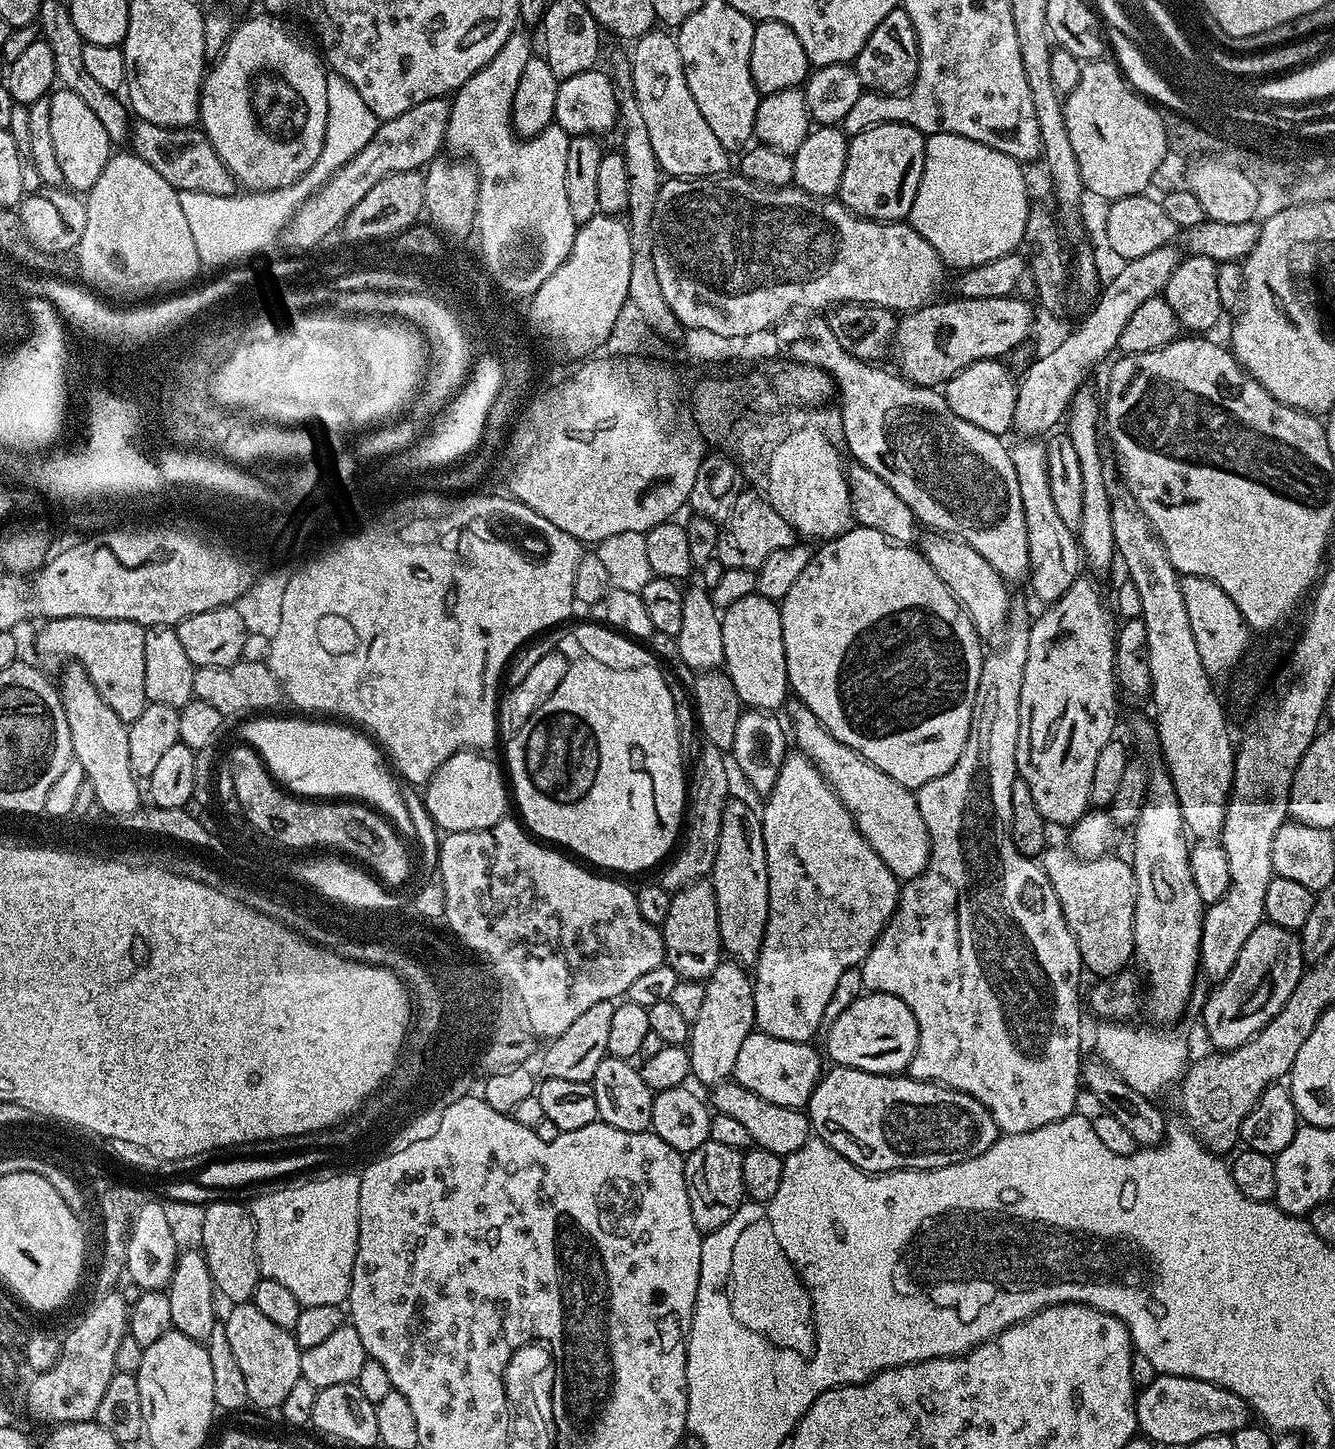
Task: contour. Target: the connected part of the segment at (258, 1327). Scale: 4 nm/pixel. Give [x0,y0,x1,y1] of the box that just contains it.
[222,1303,302,1409]

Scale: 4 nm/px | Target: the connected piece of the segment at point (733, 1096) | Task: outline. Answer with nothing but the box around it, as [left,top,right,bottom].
[711,1078,813,1157]

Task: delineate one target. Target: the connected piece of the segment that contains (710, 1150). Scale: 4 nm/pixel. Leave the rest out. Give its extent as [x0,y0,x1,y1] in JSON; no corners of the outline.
[684,1140,745,1234]

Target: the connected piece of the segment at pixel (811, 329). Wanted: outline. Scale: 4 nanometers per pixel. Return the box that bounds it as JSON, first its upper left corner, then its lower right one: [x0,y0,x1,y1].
[774,314,1029,581]

